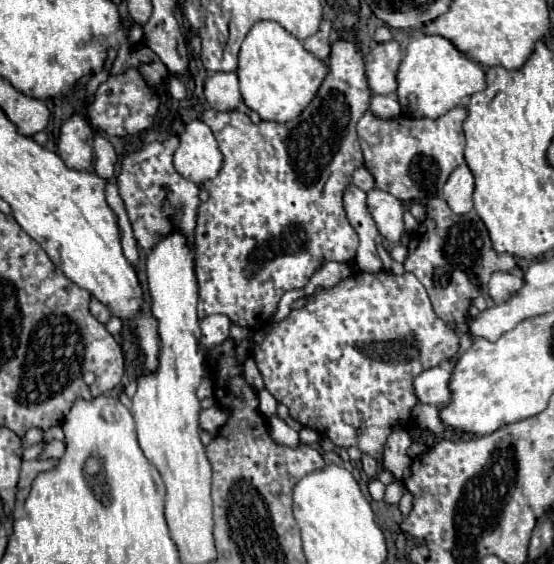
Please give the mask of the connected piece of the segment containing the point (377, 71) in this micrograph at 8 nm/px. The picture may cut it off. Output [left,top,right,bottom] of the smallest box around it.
[367,40,401,94]

